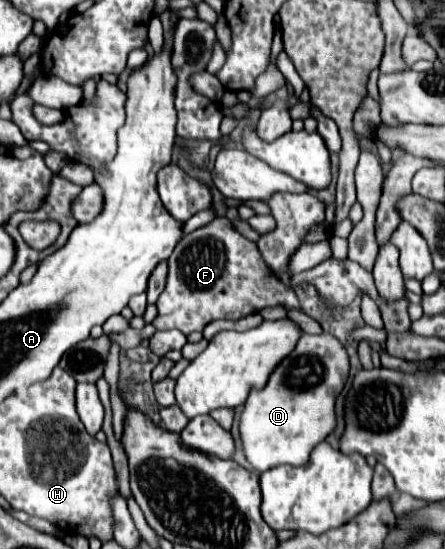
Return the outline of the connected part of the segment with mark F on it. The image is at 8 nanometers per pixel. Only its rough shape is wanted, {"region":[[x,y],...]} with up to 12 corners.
{"region":[[225,217],[183,235],[153,327],[202,332],[297,293]]}

